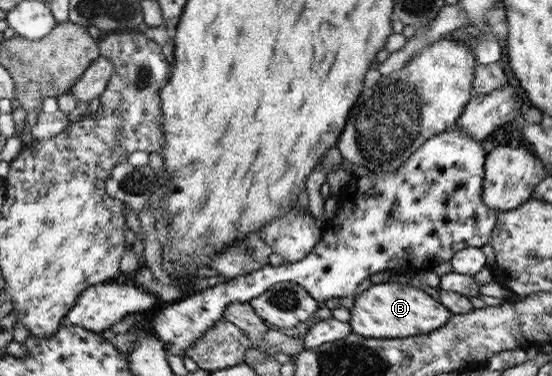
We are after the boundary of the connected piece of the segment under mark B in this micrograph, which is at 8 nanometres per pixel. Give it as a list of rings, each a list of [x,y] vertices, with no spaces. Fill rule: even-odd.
[[[400,282],[372,284],[358,294],[353,304],[354,307],[349,310],[352,315],[349,323],[354,323],[353,333],[372,339],[394,339],[427,334],[440,329],[453,317],[442,303],[438,303],[428,293]]]

